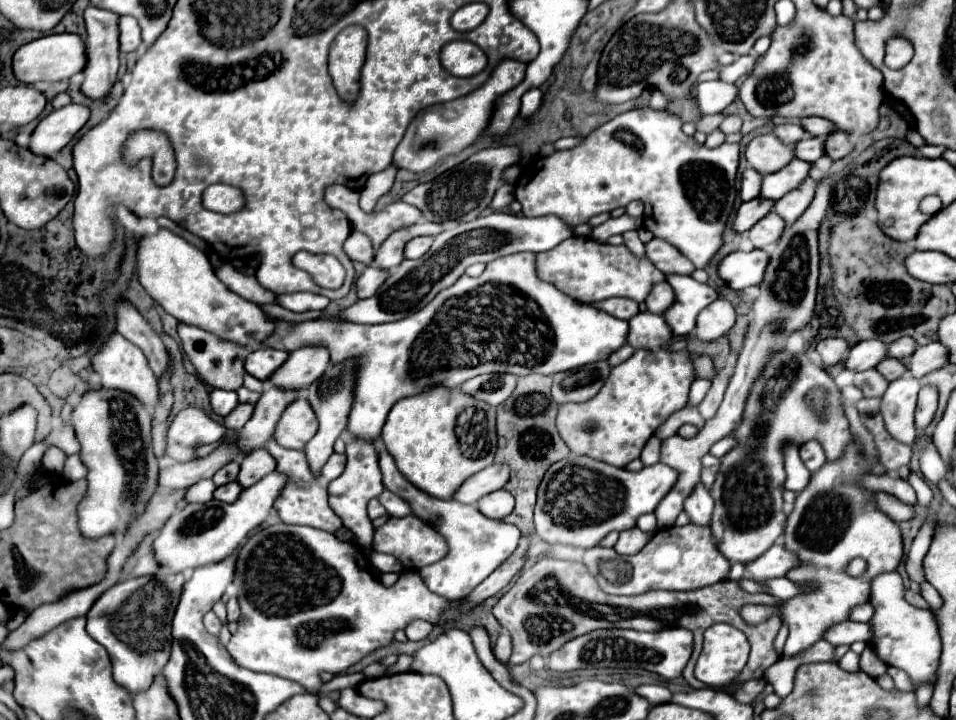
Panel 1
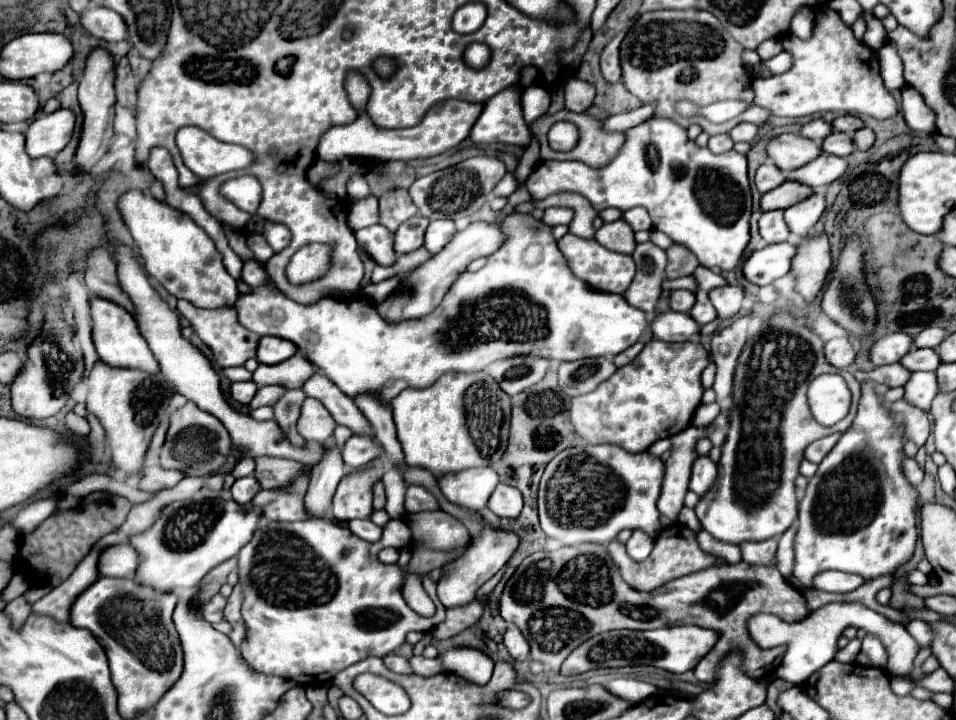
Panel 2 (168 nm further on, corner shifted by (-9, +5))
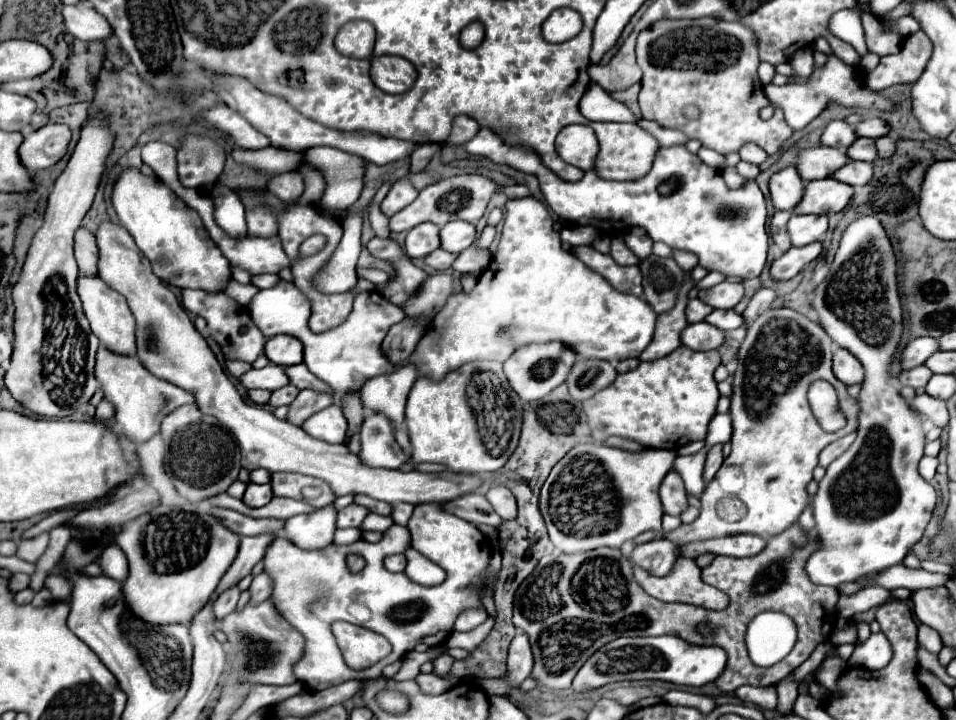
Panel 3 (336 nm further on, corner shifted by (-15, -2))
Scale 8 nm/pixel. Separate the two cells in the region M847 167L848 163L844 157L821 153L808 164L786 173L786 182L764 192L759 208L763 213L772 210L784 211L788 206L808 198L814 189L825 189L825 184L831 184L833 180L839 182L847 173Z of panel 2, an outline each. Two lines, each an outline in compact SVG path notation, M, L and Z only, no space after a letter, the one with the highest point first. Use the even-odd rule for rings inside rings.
M821 153L808 164L786 173L786 181L799 182L811 189L825 189L825 184L831 184L833 180L839 182L847 173L847 167L844 157Z
M783 182L769 192L764 192L760 198L759 208L761 212L772 212L772 210L786 210L788 206L793 206L808 198L814 189L800 184L799 182Z

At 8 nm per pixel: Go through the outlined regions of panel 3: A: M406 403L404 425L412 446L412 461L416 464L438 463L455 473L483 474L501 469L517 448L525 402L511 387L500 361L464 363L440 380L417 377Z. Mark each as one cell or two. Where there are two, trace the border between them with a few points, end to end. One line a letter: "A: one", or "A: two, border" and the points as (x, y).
A: one

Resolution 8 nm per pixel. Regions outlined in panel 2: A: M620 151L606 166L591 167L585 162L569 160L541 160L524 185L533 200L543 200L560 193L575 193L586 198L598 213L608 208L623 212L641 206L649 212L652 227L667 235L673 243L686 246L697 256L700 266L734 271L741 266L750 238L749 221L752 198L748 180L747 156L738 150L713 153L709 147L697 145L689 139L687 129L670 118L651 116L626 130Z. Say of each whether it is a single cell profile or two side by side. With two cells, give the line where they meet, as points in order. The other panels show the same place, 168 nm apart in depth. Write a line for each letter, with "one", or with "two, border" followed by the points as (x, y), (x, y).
A: one

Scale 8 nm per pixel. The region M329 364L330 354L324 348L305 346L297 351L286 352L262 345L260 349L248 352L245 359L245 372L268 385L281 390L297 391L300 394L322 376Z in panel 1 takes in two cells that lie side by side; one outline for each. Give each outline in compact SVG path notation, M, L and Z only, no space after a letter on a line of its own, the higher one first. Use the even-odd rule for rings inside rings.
M262 345L260 349L256 349L251 353L248 352L245 359L245 372L267 383L268 377L270 377L280 365L283 365L288 357L289 352L285 350L282 351L282 349L273 349L273 347Z
M305 346L289 352L289 357L267 379L268 385L299 394L317 381L330 364L328 350Z

